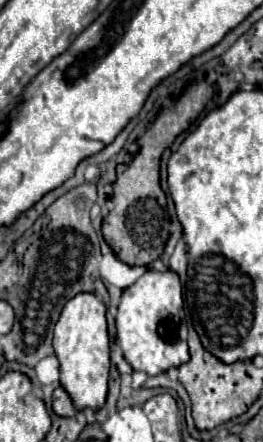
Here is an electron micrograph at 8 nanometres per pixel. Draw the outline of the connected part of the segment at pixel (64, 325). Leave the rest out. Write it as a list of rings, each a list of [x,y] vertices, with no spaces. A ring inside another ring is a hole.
[[[80,292],[68,300],[54,326],[54,352],[60,360],[60,384],[70,394],[78,410],[102,408],[108,392],[108,328],[106,306],[92,292]]]

